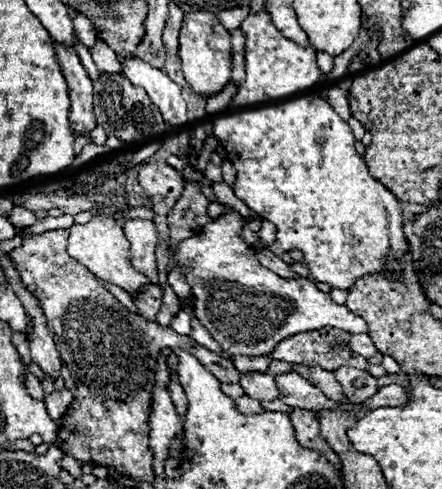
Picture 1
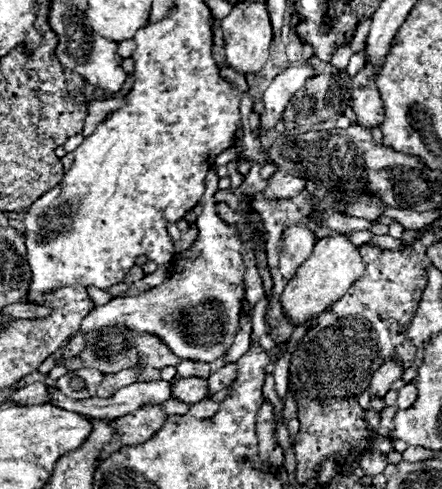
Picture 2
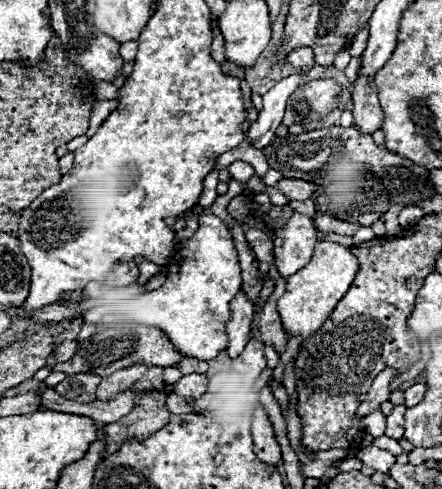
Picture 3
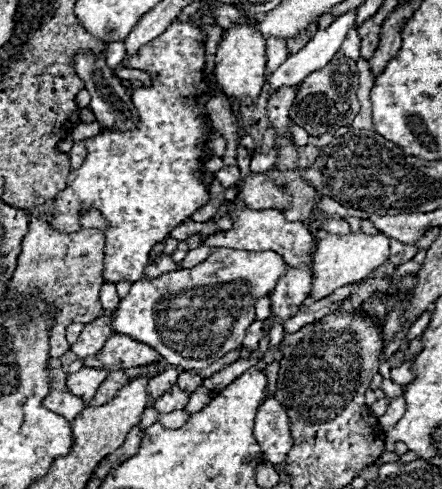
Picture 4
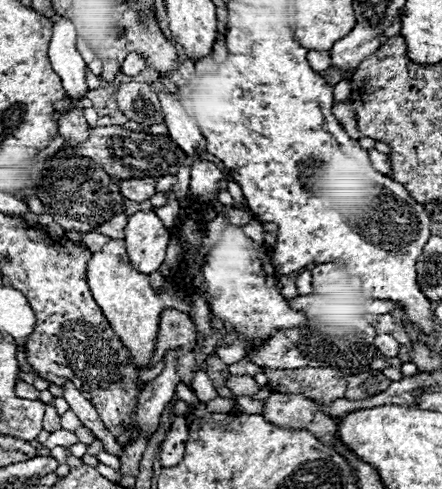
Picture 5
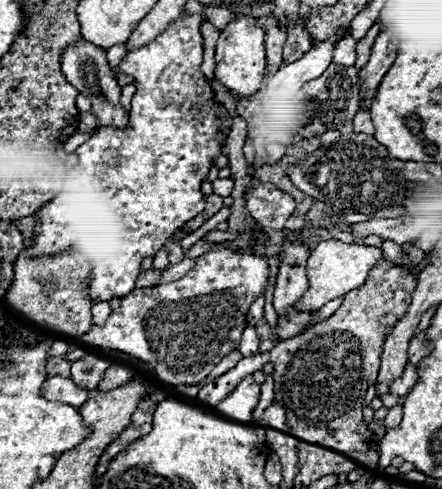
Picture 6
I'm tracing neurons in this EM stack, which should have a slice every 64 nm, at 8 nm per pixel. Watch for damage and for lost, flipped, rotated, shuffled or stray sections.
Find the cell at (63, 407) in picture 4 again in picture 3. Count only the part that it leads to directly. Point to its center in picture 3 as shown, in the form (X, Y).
(28, 403)

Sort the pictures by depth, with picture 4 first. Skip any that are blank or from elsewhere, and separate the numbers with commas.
4, 6, 1, 2, 3, 5

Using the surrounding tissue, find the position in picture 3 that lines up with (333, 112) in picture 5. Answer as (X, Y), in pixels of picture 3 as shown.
(113, 107)

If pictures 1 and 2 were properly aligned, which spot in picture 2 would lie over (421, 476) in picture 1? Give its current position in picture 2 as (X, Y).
(9, 472)

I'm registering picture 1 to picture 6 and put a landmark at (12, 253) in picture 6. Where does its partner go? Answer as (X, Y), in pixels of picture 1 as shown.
(414, 234)

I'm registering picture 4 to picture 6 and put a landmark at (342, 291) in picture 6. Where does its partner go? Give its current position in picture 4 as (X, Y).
(346, 284)

